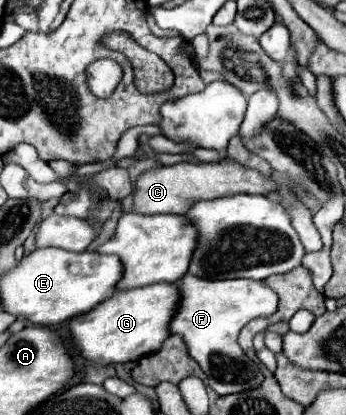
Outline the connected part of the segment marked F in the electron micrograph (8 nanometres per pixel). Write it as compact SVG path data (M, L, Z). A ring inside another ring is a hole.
M181 276L177 280L179 286L179 304L177 310L169 322L169 334L179 334L189 350L189 356L201 366L201 370L207 374L209 386L225 396L225 394L235 394L243 390L257 388L263 382L263 374L257 368L257 364L245 356L241 346L237 344L241 328L259 316L269 316L277 310L277 294L265 286L265 282L255 282L255 280L201 280L197 276Z

